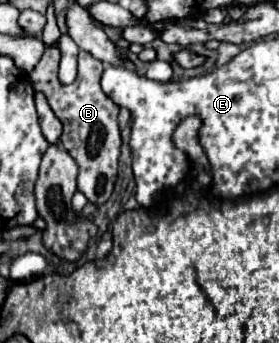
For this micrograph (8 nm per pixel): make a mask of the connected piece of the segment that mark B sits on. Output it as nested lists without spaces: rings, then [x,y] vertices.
[[[51,45],[45,49],[35,69],[29,73],[29,79],[35,91],[45,93],[53,113],[63,123],[61,145],[79,165],[77,191],[81,191],[89,199],[89,203],[101,205],[111,197],[117,179],[117,159],[121,153],[121,133],[117,115],[121,107],[101,91],[99,77],[103,73],[103,63],[99,63],[99,59],[95,59],[93,55],[87,55],[87,51],[79,51],[79,73],[71,85],[59,83],[57,67],[59,67],[59,47]]]

